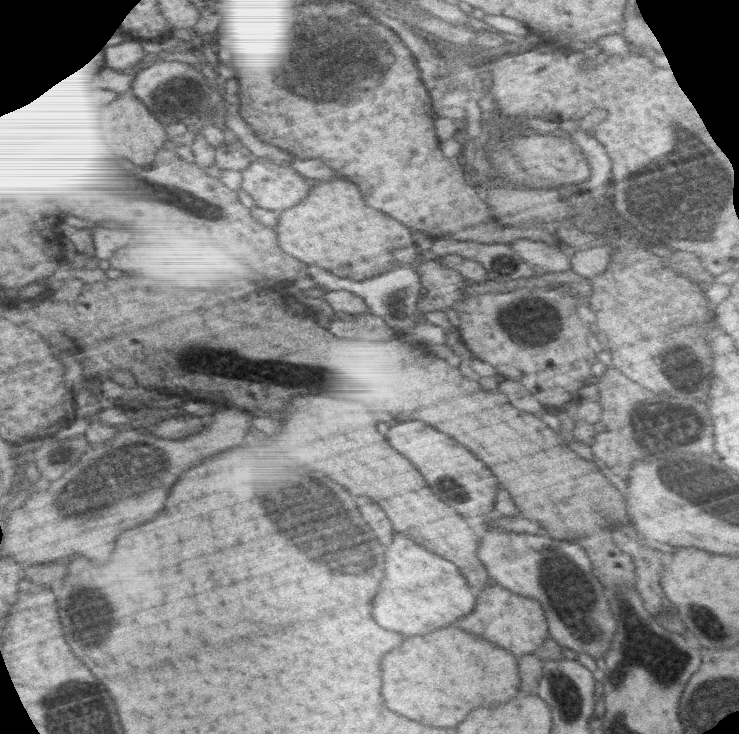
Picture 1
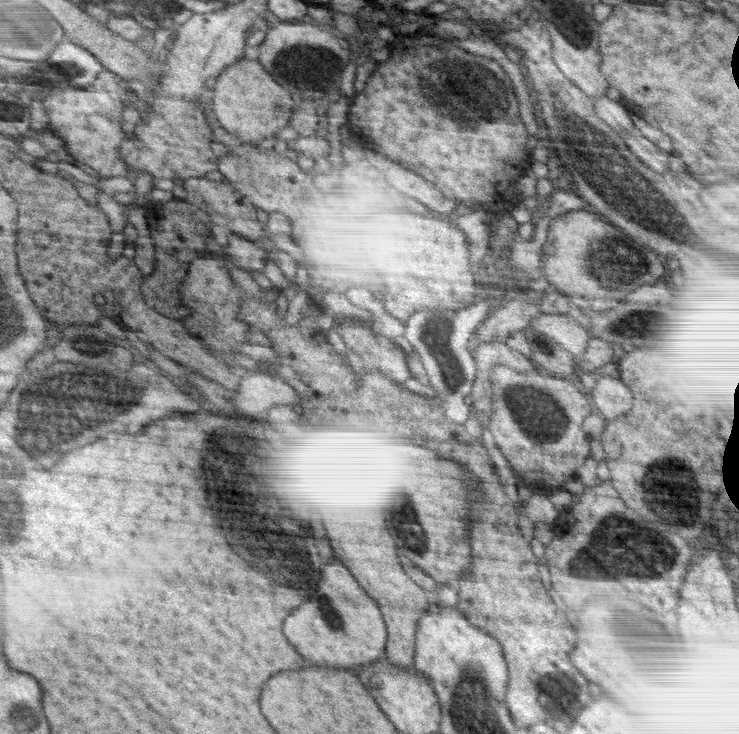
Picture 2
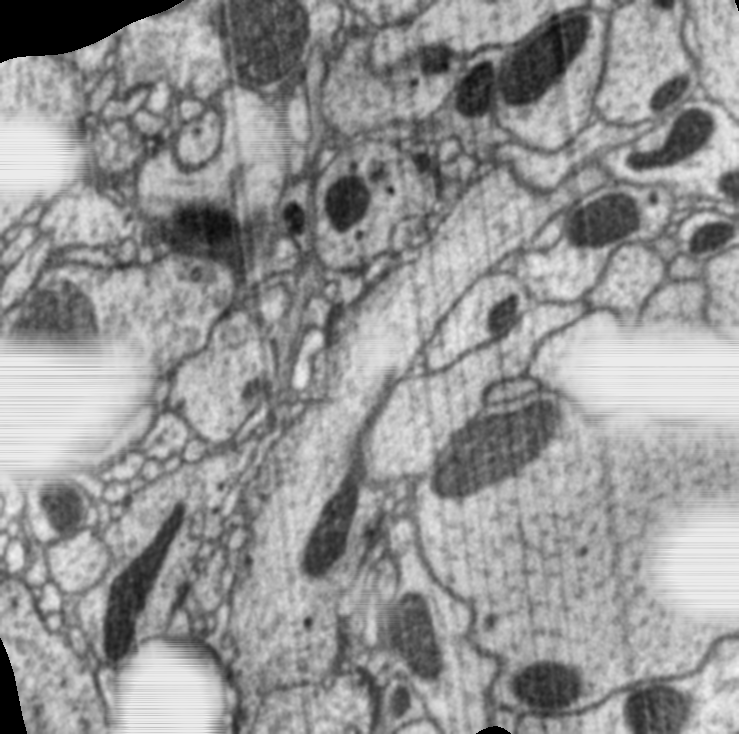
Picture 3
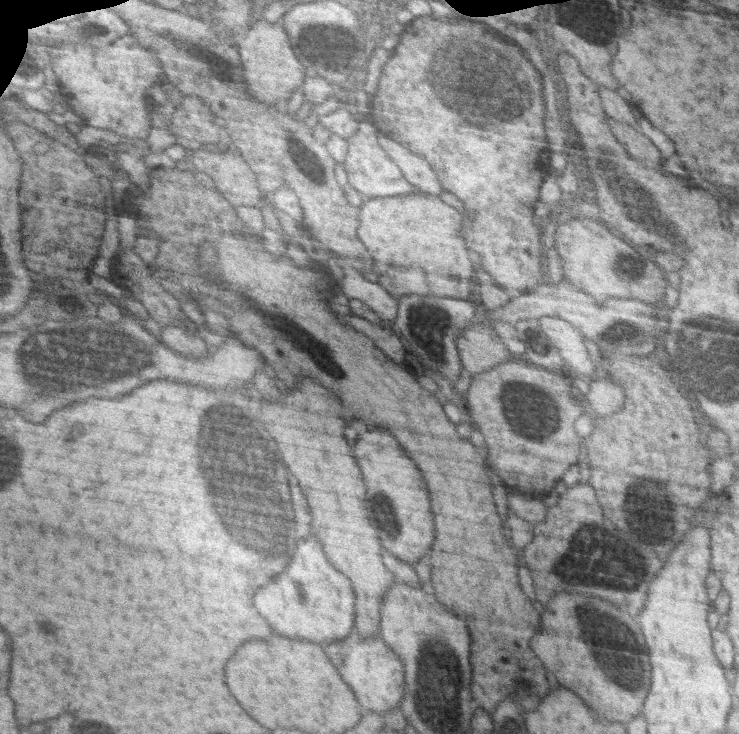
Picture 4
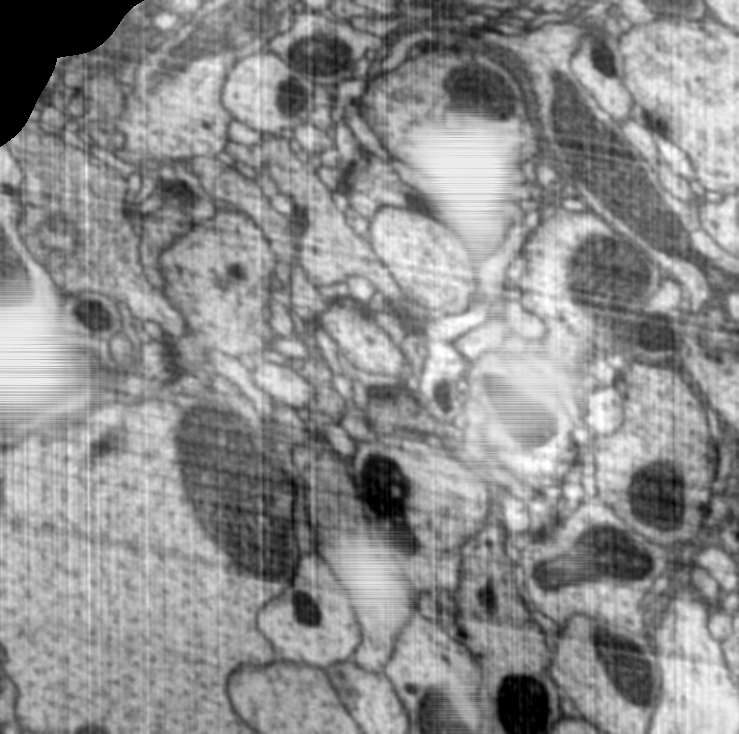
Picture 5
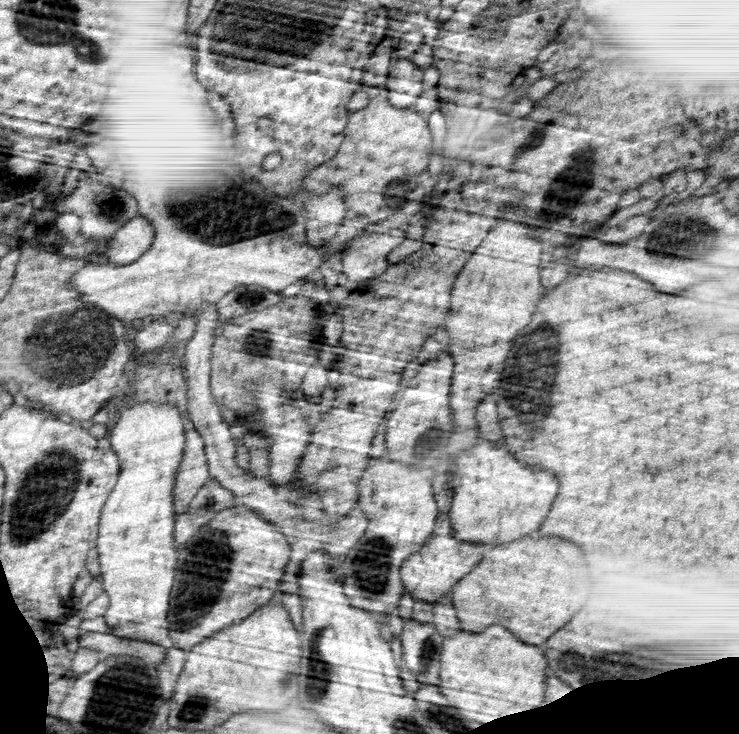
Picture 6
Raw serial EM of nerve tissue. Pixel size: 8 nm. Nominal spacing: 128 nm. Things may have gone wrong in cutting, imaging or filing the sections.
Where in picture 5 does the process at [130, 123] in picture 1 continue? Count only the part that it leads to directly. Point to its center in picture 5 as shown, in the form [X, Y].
[262, 91]

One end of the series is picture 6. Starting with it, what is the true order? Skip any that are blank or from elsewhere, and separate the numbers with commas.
6, 3, 1, 4, 2, 5

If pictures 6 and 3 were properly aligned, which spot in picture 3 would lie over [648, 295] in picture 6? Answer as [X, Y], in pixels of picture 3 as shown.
[447, 586]

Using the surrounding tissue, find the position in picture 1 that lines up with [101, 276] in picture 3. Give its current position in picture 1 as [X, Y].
[411, 87]

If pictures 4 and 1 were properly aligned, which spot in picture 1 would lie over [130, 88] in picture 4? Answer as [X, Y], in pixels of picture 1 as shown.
[26, 235]

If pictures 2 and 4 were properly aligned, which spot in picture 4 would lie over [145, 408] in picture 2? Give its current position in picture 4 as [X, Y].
[136, 378]

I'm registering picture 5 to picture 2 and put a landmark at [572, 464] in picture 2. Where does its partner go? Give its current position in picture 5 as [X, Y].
[557, 468]

